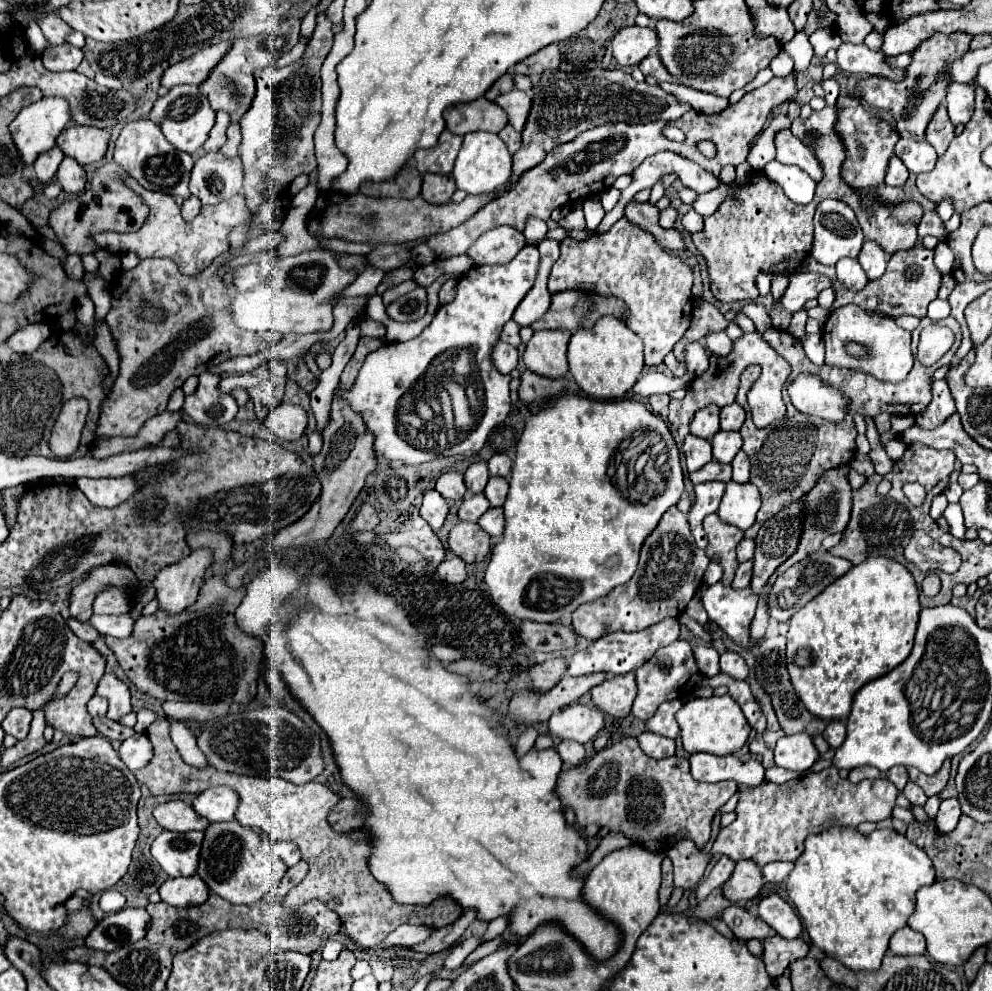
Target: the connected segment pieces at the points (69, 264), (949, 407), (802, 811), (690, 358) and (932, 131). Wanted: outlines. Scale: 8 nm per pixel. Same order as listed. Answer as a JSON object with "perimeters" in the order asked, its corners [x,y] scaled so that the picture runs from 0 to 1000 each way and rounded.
{"perimeters":[[[[78,256],[68,258],[64,270],[66,270],[66,276],[68,276],[70,281],[74,281],[74,283],[82,283],[82,281],[84,281],[84,274],[86,274],[86,272],[84,272],[84,266],[82,266],[82,258],[78,258]]],[[[953,381],[943,383],[941,385],[941,404],[934,410],[934,414],[924,420],[924,428],[928,432],[943,432],[943,430],[951,428],[961,416],[963,416],[963,406],[961,406],[961,400],[957,396]]],[[[840,773],[793,791],[769,789],[763,795],[745,793],[745,797],[747,807],[743,811],[743,825],[727,836],[717,862],[731,862],[741,870],[757,866],[765,874],[781,868],[801,870],[809,860],[811,846],[826,842],[832,836],[864,836],[868,829],[898,825],[906,803],[904,793],[896,787],[868,787],[866,791],[858,791],[856,787],[846,785],[844,775]]],[[[705,345],[693,347],[691,355],[693,355],[693,373],[695,373],[695,377],[703,379],[703,377],[707,377],[709,373],[713,373],[713,369],[715,369],[715,359],[713,359],[711,351],[709,351]]],[[[947,107],[941,121],[934,127],[934,135],[932,135],[934,143],[945,151],[945,155],[951,155],[957,147],[957,143],[963,139],[963,131],[961,131],[961,123],[955,117],[955,109]]]]}

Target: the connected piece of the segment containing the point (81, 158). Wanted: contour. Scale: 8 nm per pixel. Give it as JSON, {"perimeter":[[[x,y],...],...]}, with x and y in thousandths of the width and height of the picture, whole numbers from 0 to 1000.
{"perimeter":[[[70,125],[57,137],[57,149],[61,149],[66,157],[74,159],[82,168],[100,163],[108,153],[108,143],[110,143],[110,131],[78,127],[78,125]]]}

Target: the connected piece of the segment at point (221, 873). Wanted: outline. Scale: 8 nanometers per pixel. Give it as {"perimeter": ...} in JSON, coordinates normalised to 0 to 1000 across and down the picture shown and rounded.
{"perimeter":[[[241,829],[211,831],[203,856],[203,870],[199,882],[211,894],[233,912],[255,912],[281,894],[289,874],[285,868],[275,866],[263,858],[263,846],[259,840],[243,836]]]}

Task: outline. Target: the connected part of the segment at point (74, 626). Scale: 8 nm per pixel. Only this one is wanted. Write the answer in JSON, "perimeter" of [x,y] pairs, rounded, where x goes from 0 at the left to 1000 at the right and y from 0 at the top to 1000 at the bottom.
{"perimeter":[[[70,626],[70,634],[76,638],[76,642],[80,642],[86,648],[96,648],[100,644],[100,638],[90,630],[90,628],[80,628],[80,626]]]}

